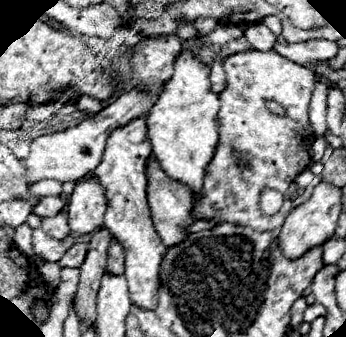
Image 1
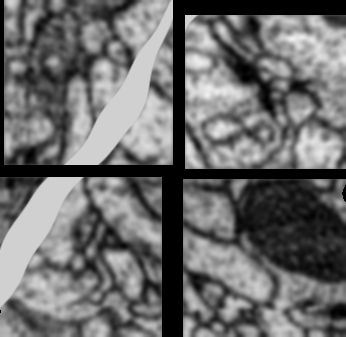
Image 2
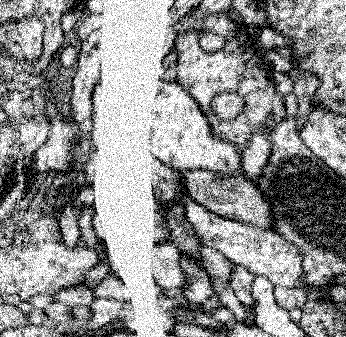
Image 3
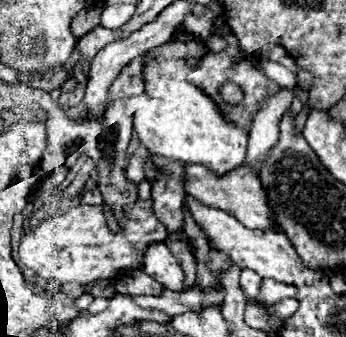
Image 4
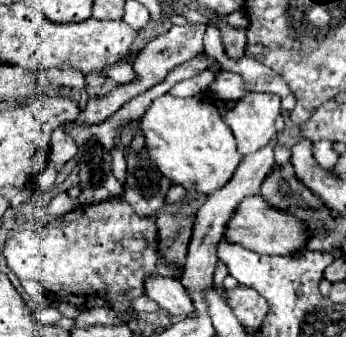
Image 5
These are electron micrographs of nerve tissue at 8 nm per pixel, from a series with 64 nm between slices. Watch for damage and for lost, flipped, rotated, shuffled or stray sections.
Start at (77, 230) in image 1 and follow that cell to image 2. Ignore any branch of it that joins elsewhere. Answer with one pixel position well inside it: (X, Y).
(128, 270)

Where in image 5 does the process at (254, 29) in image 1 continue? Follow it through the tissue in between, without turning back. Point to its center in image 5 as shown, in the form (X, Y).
(137, 17)

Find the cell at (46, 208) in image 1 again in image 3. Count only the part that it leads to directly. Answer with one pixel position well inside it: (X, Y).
(45, 265)

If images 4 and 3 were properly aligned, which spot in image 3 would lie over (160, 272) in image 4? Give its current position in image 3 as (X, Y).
(164, 282)

